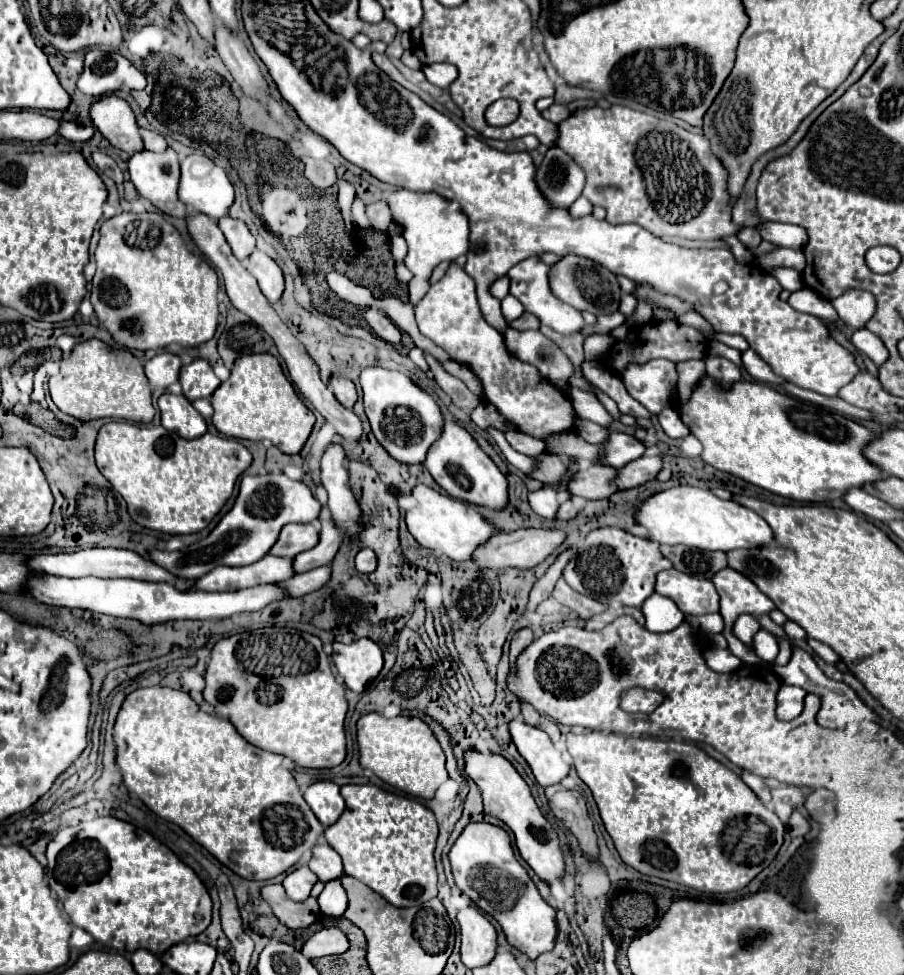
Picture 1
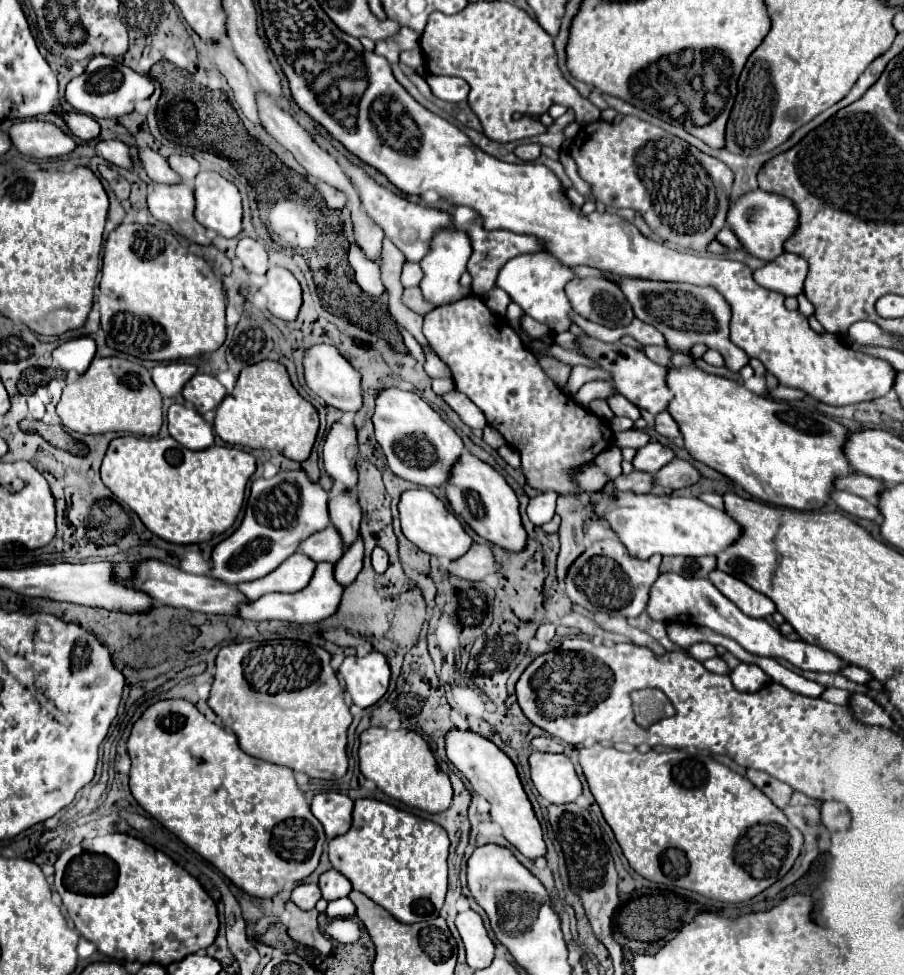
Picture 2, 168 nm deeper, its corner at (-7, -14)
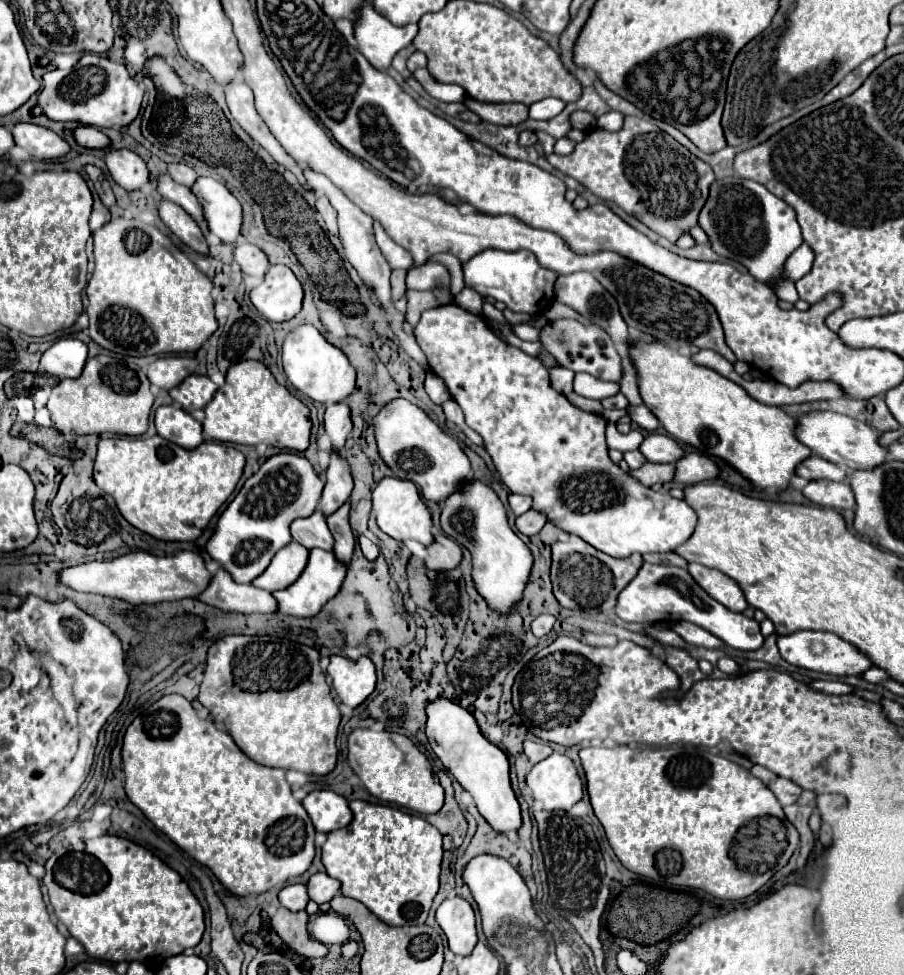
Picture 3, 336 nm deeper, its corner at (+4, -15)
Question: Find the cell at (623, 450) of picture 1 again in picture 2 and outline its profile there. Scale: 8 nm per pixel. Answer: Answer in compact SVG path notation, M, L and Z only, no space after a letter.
M648 443L642 449L638 449L638 455L634 457L634 469L656 473L666 463L670 463L674 457L676 457L676 453L670 447L666 447L662 443Z

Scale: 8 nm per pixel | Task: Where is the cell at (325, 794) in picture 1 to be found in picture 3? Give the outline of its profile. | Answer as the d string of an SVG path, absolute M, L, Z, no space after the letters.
M315 790L303 798L303 808L307 810L317 832L329 834L333 830L345 828L351 822L351 810L343 796L333 790Z

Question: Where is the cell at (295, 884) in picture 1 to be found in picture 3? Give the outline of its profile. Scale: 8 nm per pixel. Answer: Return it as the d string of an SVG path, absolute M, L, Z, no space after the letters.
M291 884L291 886L285 886L281 892L279 892L279 900L285 908L289 910L303 910L309 902L309 896L307 896L307 888L305 884Z

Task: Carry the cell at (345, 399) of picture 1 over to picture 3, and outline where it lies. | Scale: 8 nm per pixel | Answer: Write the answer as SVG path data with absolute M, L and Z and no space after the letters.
M303 324L295 328L283 342L283 370L289 378L289 382L303 392L305 396L313 398L315 402L323 404L337 404L347 400L347 396L355 390L355 372L349 364L347 356L329 344L315 326Z

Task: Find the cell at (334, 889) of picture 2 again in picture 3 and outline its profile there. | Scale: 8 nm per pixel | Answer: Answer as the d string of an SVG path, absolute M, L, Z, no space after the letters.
M313 874L307 882L309 898L317 904L331 902L331 898L339 892L339 880L327 876L327 874Z

